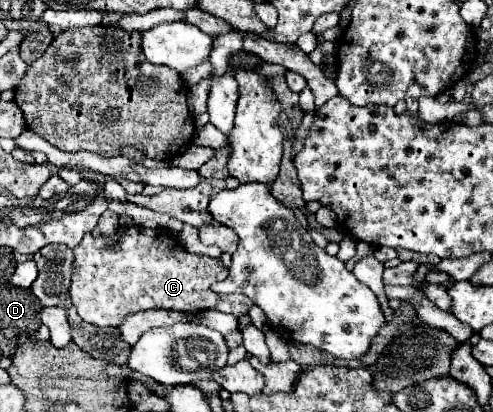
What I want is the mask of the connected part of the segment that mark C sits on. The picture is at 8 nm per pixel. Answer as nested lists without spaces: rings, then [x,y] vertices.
[[[132,226],[125,228],[125,231],[120,227],[112,235],[86,234],[74,248],[74,256],[72,284],[68,294],[78,310],[78,316],[98,328],[118,326],[128,314],[150,308],[178,310],[186,316],[218,310],[240,320],[254,306],[254,302],[244,294],[222,296],[212,292],[210,284],[226,278],[228,268],[220,258],[186,252],[168,228],[148,230]]]

